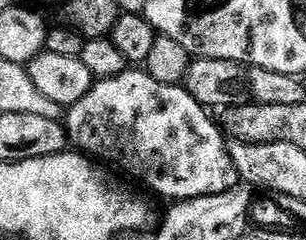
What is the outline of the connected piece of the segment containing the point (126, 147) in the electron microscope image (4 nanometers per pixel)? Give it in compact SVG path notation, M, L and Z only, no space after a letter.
M126 71L116 77L98 80L83 99L68 106L67 113L73 116L73 121L81 121L81 129L85 129L85 121L89 121L89 133L85 133L85 137L77 137L72 143L82 154L93 159L102 157L118 165L123 172L138 177L159 196L170 197L170 202L229 193L239 185L226 134L214 121L210 110L200 105L184 84L159 83L159 79L151 79L147 72Z

